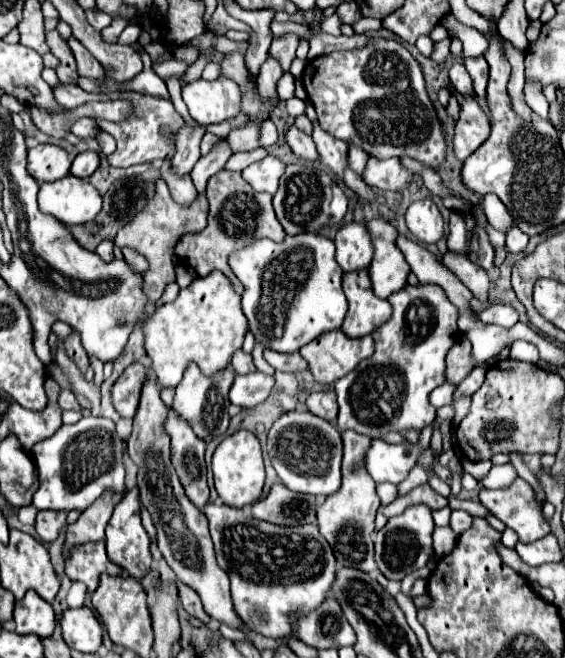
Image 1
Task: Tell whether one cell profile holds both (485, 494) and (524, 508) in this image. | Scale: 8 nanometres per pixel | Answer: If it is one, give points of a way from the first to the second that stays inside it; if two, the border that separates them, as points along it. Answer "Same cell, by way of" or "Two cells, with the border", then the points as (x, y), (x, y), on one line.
Same cell, by way of (521, 505)

